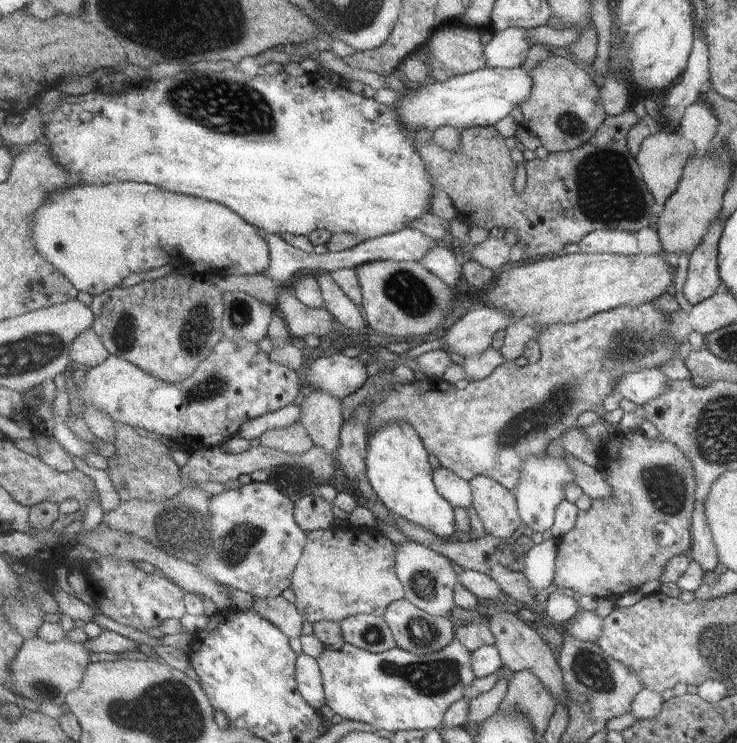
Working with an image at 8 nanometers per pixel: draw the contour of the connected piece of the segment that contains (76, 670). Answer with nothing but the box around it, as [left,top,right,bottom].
[12,636,91,705]

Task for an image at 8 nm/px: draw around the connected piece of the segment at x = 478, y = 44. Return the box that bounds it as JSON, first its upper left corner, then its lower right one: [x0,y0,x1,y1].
[427,23,488,75]

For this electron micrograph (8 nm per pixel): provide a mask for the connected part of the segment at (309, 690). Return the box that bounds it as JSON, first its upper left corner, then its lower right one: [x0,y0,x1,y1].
[296,652,326,711]

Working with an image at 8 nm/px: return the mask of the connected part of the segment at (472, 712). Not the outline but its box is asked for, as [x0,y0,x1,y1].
[463,679,508,727]

